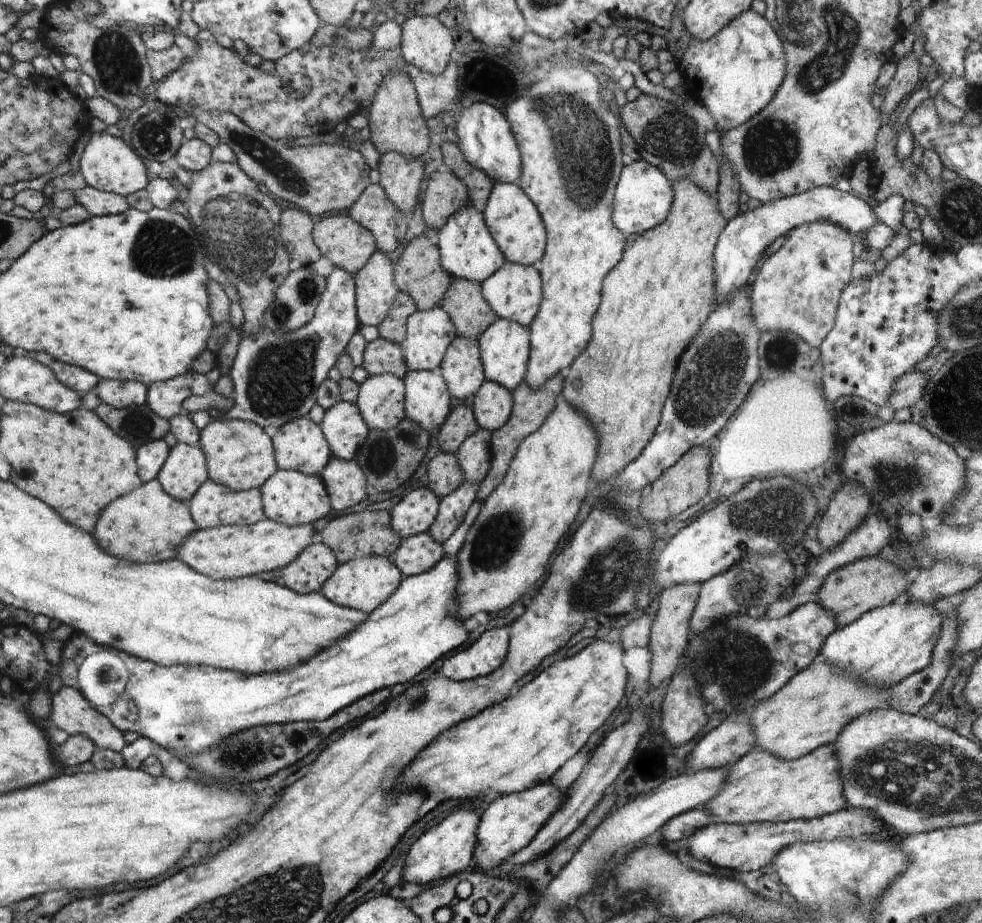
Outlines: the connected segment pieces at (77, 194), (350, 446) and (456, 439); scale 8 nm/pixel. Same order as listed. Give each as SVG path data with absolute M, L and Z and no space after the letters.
M88 186L72 192L75 203L82 206L91 217L118 215L130 208L125 198L115 193L98 191Z
M347 401L336 402L326 411L320 426L331 455L343 460L354 459L370 430L358 406Z
M462 402L455 403L438 432L440 450L444 453L457 453L462 442L479 428L471 406L465 406Z

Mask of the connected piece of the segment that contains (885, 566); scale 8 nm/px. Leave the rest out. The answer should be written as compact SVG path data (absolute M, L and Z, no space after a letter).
M880 557L860 558L828 574L818 590L818 603L825 612L835 617L837 628L843 628L870 610L891 605L906 597L912 578L912 574L900 571L894 564Z

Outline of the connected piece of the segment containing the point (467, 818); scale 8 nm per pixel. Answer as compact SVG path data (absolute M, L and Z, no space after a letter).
M469 804L460 810L448 814L446 819L436 827L427 829L415 844L412 844L404 866L403 878L410 883L424 886L442 882L450 876L467 871L474 865L476 849L476 832L480 823L482 809L473 808Z

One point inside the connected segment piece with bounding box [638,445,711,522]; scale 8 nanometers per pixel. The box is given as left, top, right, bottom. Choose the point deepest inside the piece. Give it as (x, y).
(687, 481)

